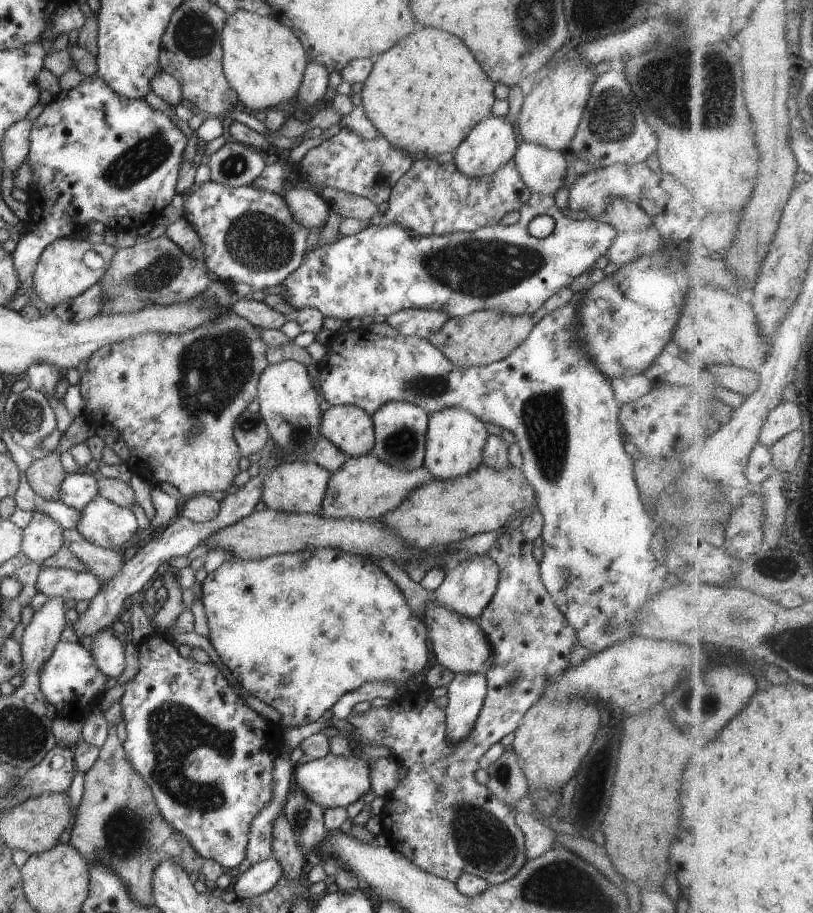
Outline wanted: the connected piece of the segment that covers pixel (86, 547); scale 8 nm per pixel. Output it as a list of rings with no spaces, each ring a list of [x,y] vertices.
[[[63,529],[62,545],[65,546],[101,583],[109,581],[124,564],[120,552],[95,547],[83,540],[75,529]]]

